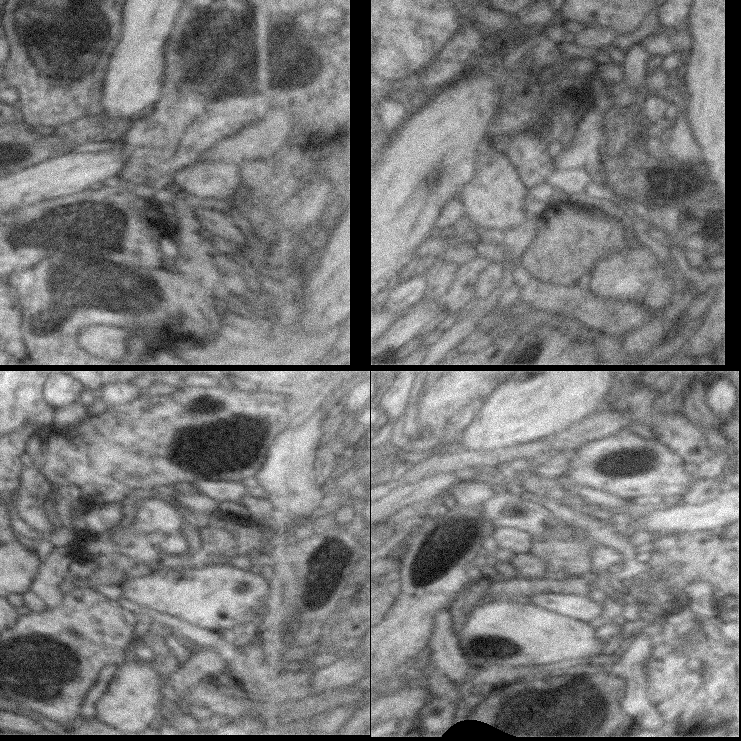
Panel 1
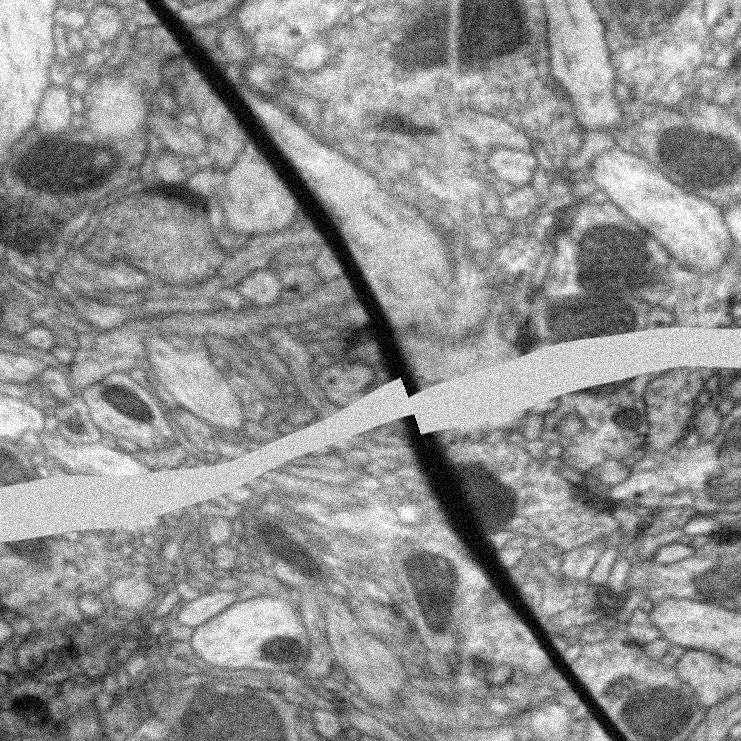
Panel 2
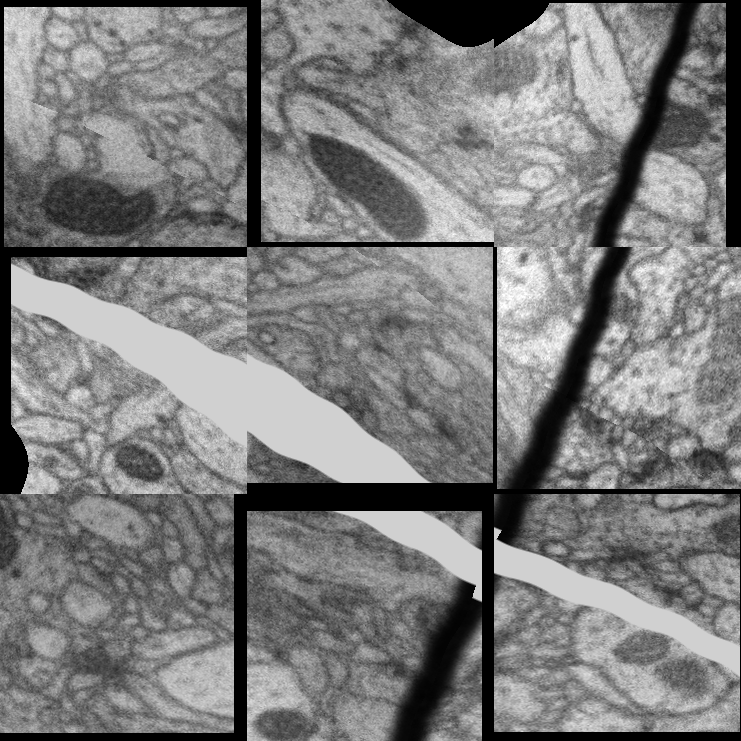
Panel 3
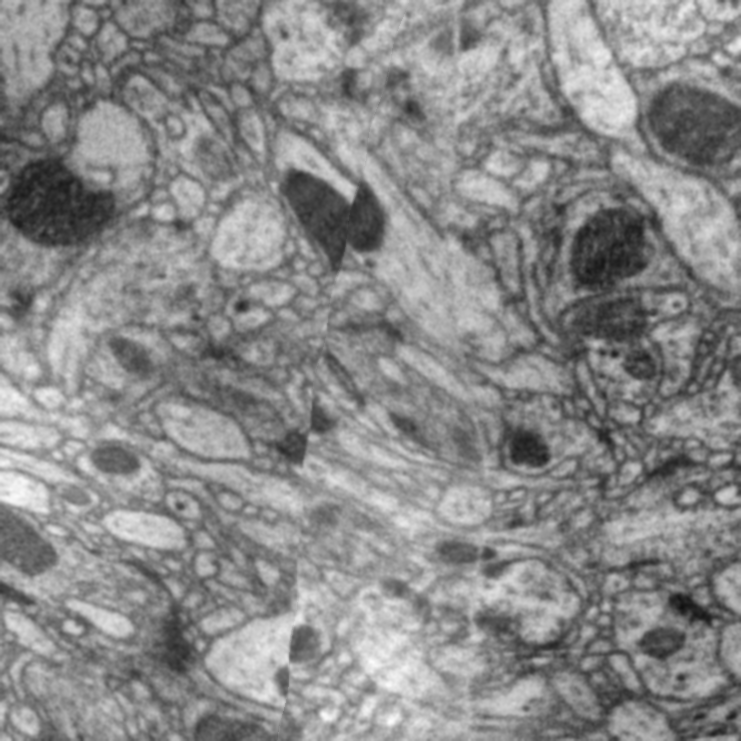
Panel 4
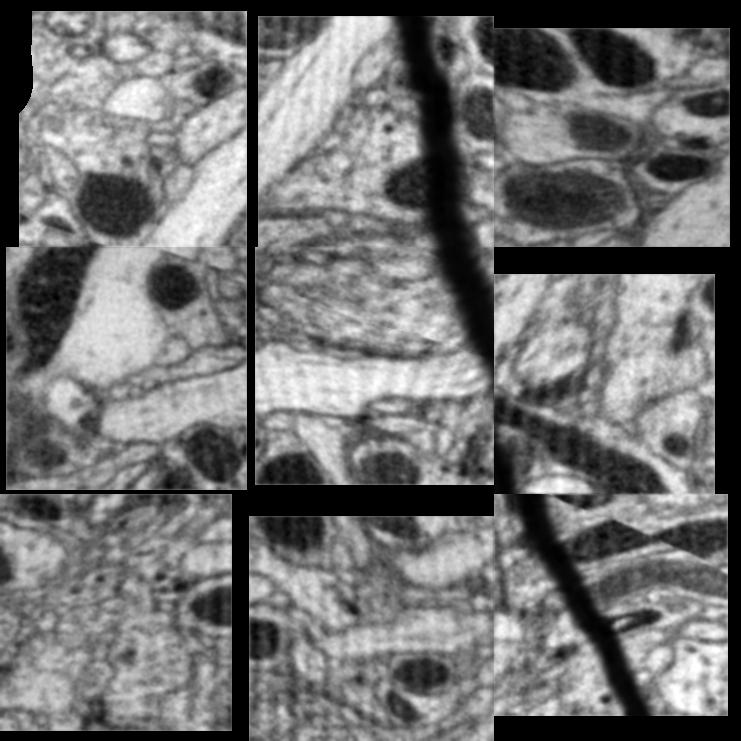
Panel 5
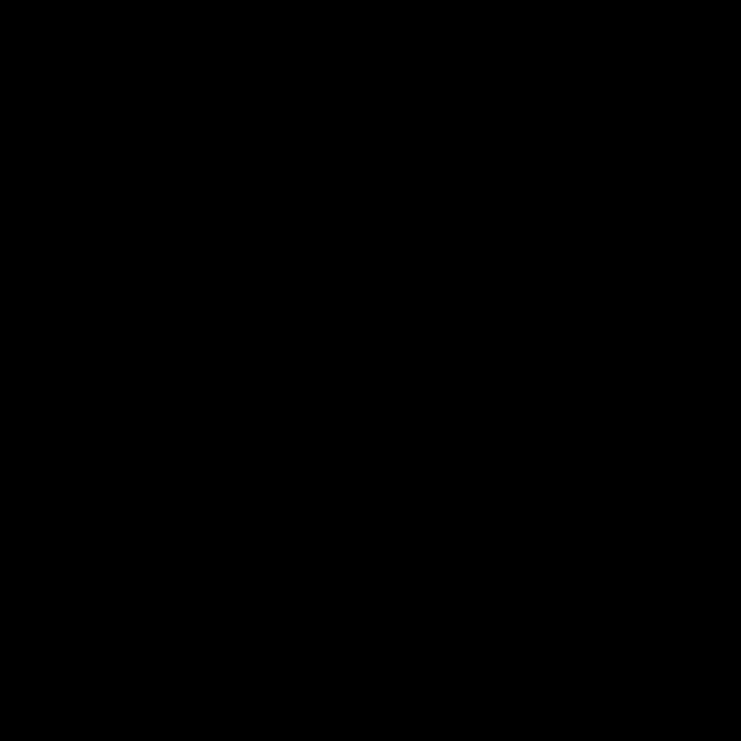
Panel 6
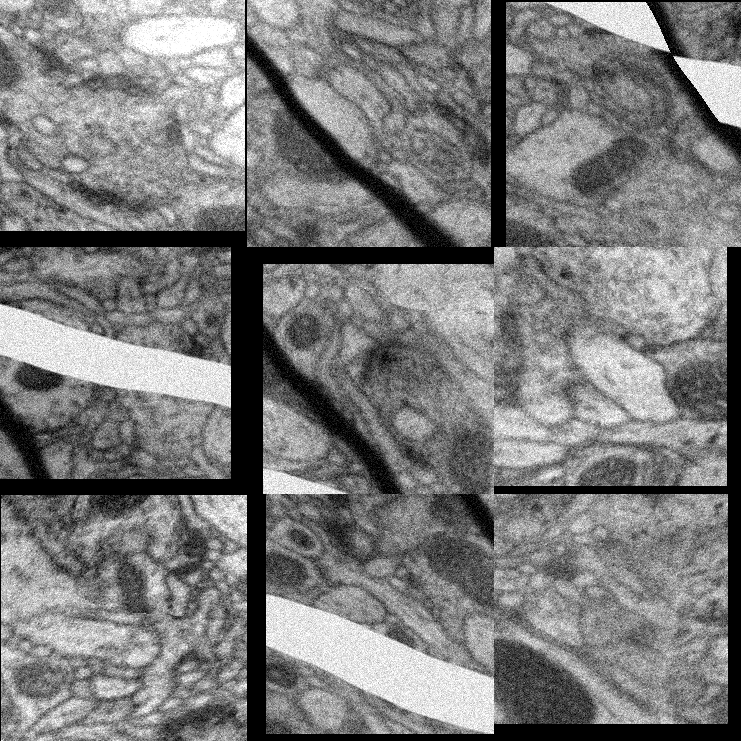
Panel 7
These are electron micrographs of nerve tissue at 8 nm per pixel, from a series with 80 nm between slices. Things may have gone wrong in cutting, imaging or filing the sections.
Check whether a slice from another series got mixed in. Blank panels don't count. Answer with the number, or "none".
5

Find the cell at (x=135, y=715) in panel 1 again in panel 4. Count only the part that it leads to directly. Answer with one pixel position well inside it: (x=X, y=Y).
(x=634, y=724)

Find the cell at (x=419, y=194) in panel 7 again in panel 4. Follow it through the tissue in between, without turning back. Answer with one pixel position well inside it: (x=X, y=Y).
(x=186, y=194)

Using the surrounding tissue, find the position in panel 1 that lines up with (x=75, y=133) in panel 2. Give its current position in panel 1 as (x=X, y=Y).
(x=658, y=153)

